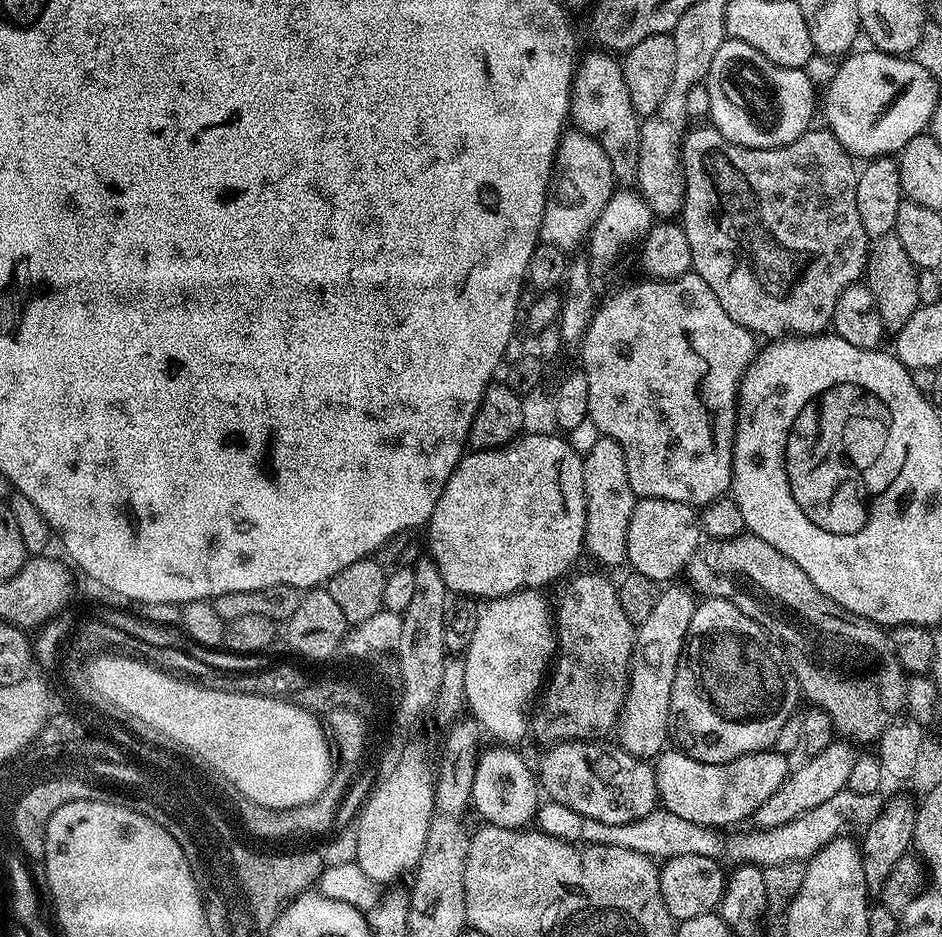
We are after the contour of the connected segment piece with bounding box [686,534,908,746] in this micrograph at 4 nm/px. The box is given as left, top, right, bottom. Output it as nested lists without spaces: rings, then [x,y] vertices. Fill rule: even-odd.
[[[741,534],[733,540],[709,539],[696,549],[686,576],[701,597],[734,602],[742,614],[758,622],[769,637],[778,641],[788,667],[796,676],[803,699],[827,714],[837,737],[856,746],[875,745],[881,734],[905,711],[908,680],[898,662],[891,635],[881,625],[848,612],[838,606],[838,602],[826,598],[826,594],[822,594],[822,590],[818,590],[818,586],[814,586],[814,582],[810,582],[810,578],[786,558],[786,554],[774,550],[770,542],[762,542],[762,538],[751,534]]]

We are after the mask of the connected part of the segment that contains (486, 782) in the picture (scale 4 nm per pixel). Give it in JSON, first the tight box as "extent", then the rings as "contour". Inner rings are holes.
{"extent":[471,746,538,829],"contour":[[[499,746],[488,748],[479,753],[472,787],[471,807],[476,807],[476,812],[481,816],[481,821],[487,822],[493,828],[519,828],[523,829],[527,820],[535,817],[538,807],[536,790],[538,780],[530,769],[524,765],[522,757],[516,753],[512,746]]]}

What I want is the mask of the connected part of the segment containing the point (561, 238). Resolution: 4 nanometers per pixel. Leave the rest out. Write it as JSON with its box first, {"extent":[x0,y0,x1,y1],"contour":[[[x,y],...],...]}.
{"extent":[540,130,614,254],"contour":[[[579,130],[565,131],[554,165],[554,183],[550,188],[544,221],[540,227],[541,241],[565,254],[576,252],[585,243],[593,225],[596,224],[596,219],[611,205],[608,203],[612,200],[612,184],[614,185],[614,177],[610,158],[599,142],[590,134]]]}

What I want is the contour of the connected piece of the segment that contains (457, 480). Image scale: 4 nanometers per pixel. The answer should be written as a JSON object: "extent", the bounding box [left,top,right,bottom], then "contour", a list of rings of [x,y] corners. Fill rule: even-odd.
{"extent":[426,432,585,601],"contour":[[[536,432],[533,436],[521,434],[502,448],[469,451],[461,456],[458,466],[450,474],[442,498],[438,498],[438,506],[434,506],[434,514],[428,519],[426,544],[468,546],[468,582],[466,586],[460,586],[461,597],[484,596],[485,601],[490,601],[523,592],[526,588],[547,589],[547,584],[563,581],[573,571],[571,568],[580,552],[582,556],[585,551],[584,458],[563,435],[555,435],[548,432]]]}

